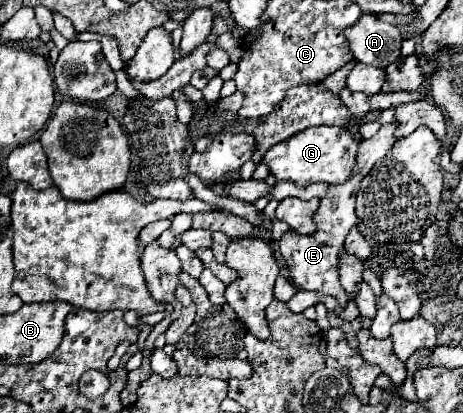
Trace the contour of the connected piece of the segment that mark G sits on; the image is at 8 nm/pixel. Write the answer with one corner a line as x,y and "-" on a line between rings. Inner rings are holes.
308,127
306,131
298,131
298,135
292,135
284,143
276,143
266,151
264,161
270,167
270,173
276,179
288,179
298,185
308,183
330,183
340,185
346,183
352,177
352,171
356,167
356,151
358,141
354,135
350,135
348,127

